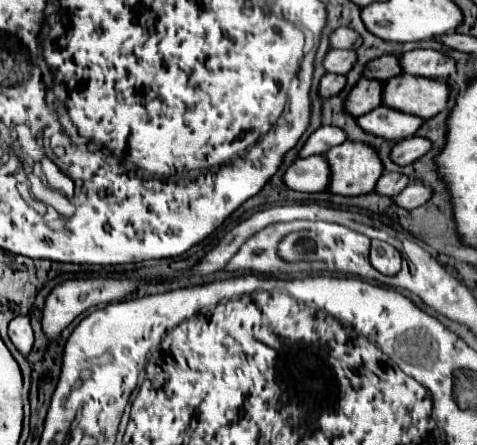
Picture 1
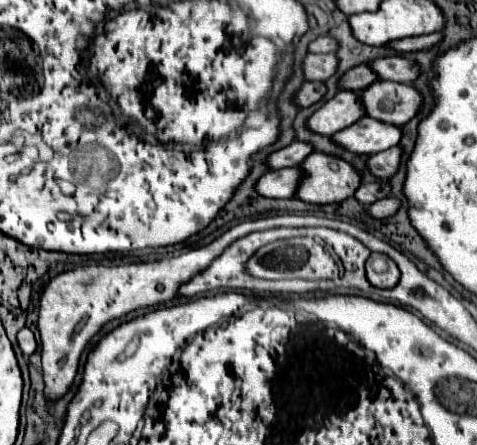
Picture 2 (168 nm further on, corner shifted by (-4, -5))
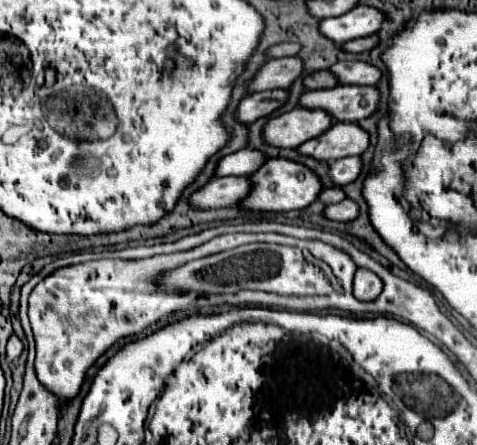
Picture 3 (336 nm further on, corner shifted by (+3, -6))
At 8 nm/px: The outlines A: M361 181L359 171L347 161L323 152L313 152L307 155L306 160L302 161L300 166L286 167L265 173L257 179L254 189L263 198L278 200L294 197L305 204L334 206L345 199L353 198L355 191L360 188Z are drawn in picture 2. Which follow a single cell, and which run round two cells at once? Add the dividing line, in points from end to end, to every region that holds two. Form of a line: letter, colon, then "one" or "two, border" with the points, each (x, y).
A: two, border (298, 166), (300, 176), (294, 196)

